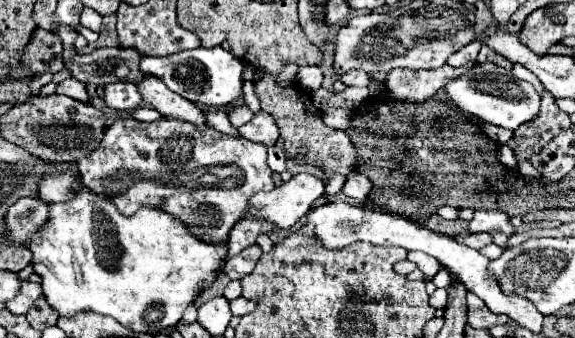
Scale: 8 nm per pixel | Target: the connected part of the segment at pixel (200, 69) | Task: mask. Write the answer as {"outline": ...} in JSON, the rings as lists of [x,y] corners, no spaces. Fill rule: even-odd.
{"outline":[[[201,46],[195,50],[183,50],[165,58],[141,58],[141,72],[161,78],[169,90],[181,94],[191,102],[203,104],[207,108],[225,108],[235,100],[237,102],[243,100],[243,84],[245,84],[243,70],[245,70],[243,60],[235,58],[223,46],[215,46],[215,48]]]}

